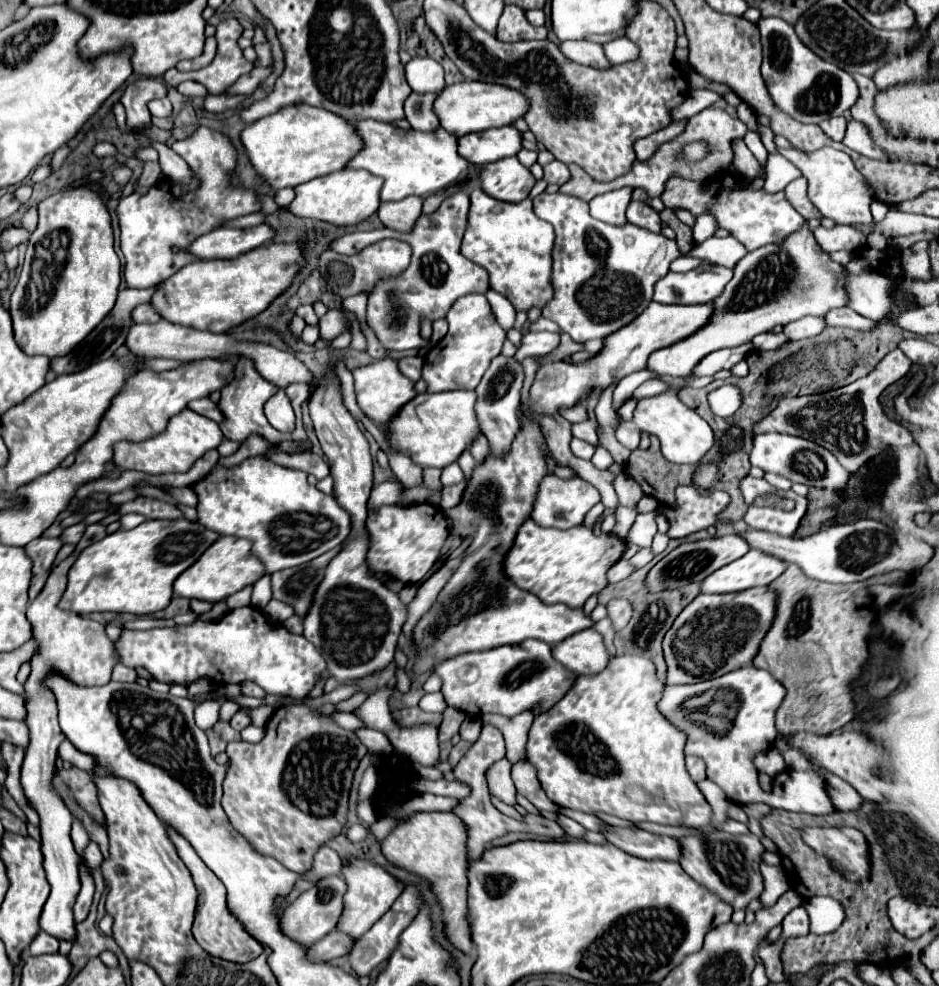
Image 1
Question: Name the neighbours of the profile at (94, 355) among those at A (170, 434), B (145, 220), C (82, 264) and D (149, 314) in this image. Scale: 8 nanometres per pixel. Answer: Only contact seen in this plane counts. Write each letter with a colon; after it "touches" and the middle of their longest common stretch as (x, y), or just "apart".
A: apart
B: touches (141, 288)
C: touches (91, 331)
D: touches (135, 309)

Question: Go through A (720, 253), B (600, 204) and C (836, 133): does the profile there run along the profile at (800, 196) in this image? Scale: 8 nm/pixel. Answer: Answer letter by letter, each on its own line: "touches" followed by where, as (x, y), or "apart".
A: apart
B: apart
C: apart

